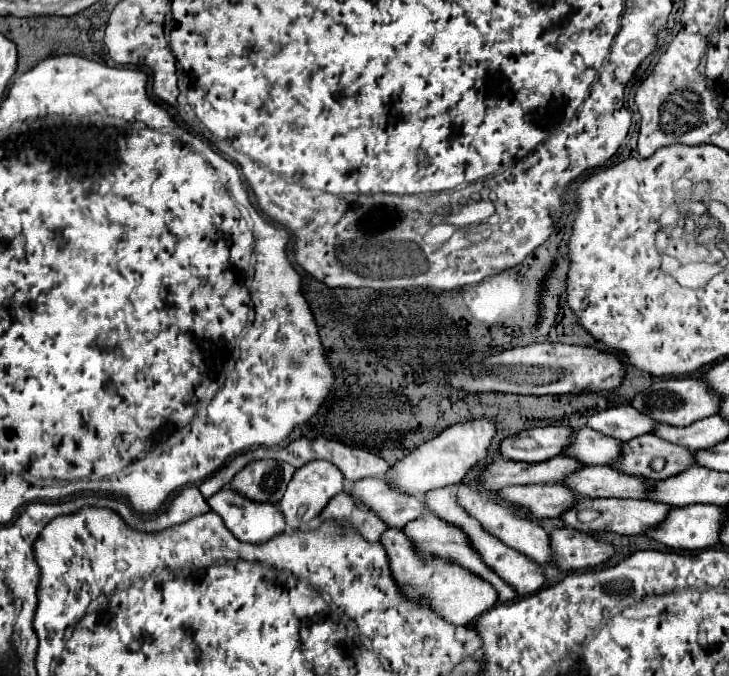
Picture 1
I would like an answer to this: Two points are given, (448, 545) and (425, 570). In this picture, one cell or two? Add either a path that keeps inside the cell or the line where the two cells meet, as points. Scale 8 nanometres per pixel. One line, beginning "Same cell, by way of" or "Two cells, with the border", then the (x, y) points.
Two cells, with the border (412, 544), (414, 546), (414, 551), (417, 551), (420, 555), (440, 556), (442, 559), (450, 560), (455, 564), (459, 564), (461, 568), (465, 568)

